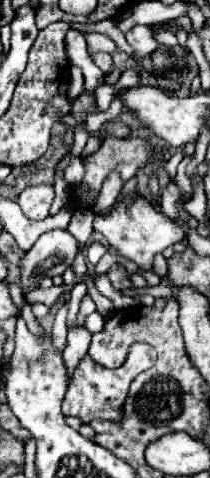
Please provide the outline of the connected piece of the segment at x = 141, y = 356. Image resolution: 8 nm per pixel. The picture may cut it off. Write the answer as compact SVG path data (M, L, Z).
M135 344L129 350L127 362L121 368L109 370L85 354L79 360L79 364L73 372L71 384L67 388L67 394L63 400L63 414L79 418L83 424L89 424L93 420L109 420L109 422L119 424L123 420L123 404L125 404L125 398L129 392L129 384L135 380L137 374L149 370L155 364L155 358L157 358L157 354L149 344Z

